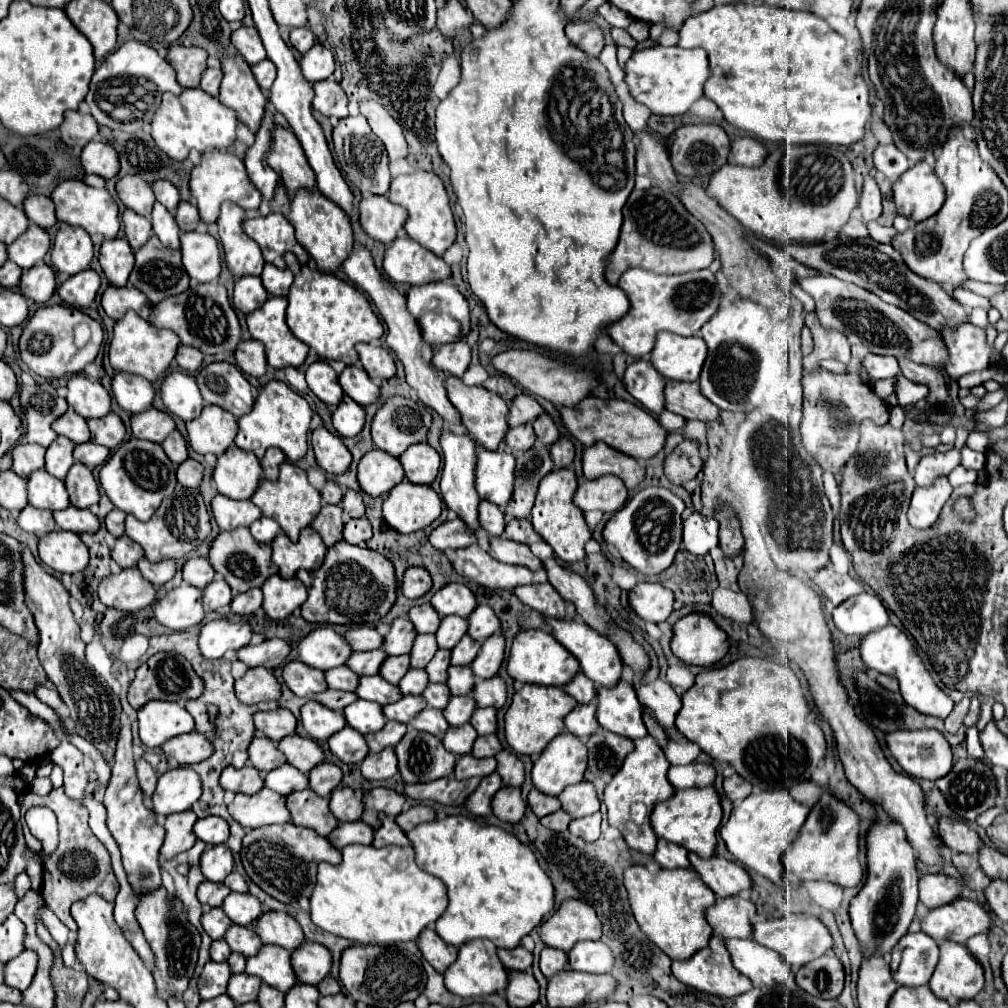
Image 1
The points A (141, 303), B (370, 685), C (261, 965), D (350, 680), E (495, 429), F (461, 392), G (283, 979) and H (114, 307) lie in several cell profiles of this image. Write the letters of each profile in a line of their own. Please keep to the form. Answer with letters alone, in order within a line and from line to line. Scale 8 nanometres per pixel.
A H
B
C G
D
E F

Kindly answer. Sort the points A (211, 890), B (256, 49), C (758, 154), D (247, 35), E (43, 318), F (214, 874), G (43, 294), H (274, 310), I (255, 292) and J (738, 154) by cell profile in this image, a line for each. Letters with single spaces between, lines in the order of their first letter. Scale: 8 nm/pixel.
A
B D
C J
E
F
G
H
I

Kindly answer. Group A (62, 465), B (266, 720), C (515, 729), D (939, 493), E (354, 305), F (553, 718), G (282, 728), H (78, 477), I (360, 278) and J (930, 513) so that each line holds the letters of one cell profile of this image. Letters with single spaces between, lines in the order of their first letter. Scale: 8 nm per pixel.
A
B G
C F
D J
E
H
I

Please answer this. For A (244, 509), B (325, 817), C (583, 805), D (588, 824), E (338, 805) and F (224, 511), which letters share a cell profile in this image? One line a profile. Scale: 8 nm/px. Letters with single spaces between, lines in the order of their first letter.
A F
B
C
D
E

